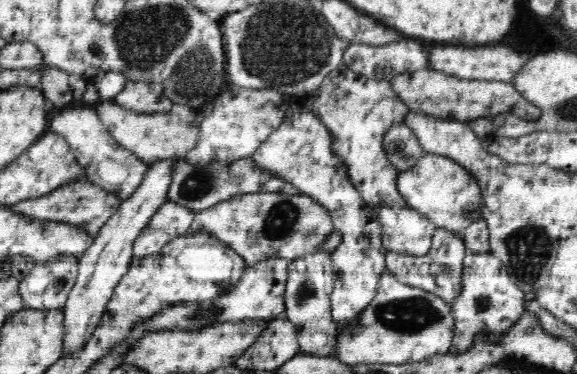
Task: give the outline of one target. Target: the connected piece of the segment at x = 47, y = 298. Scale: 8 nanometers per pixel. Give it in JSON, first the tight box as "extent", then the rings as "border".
{"extent":[18,254,78,311],"border":[[[61,254],[53,261],[36,263],[18,284],[25,308],[44,311],[63,309],[77,275],[78,258],[69,254]]]}

